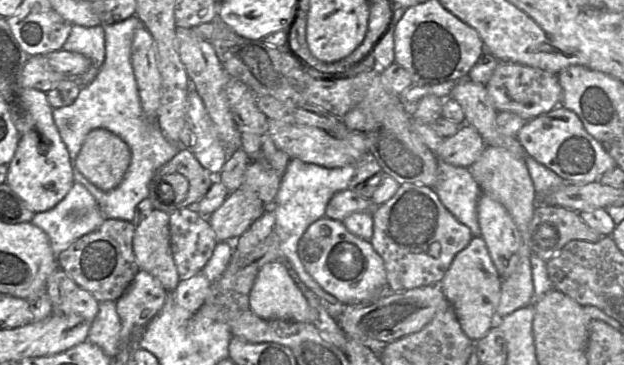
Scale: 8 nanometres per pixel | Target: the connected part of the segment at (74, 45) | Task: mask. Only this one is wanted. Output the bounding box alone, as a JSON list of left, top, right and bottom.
[61,24,106,86]

